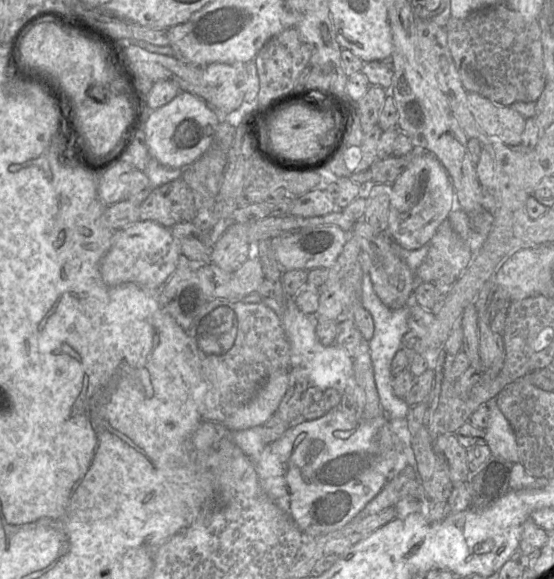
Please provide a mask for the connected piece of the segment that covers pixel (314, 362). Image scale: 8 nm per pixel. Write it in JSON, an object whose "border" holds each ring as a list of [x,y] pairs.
{"border":[[[253,292],[242,299],[233,300],[241,300],[244,303],[261,303],[277,314],[290,344],[290,367],[304,368],[307,372],[310,386],[315,386],[322,391],[327,388],[335,388],[342,394],[352,382],[354,359],[337,344],[331,346],[322,345],[316,335],[316,315],[303,313],[294,303],[293,298],[286,303],[281,303],[274,297],[261,297],[257,292]]]}

